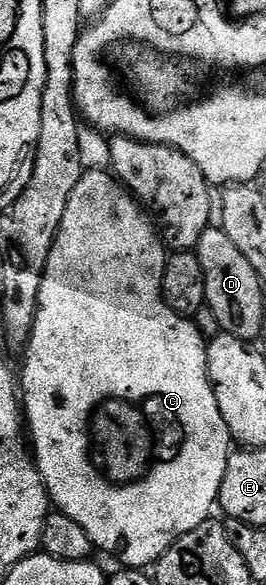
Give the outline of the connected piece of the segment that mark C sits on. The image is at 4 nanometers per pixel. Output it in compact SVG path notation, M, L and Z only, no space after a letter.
M88 168L86 172L84 172L81 183L77 183L77 187L73 187L73 195L69 195L69 203L65 207L65 215L61 215L61 227L55 237L53 247L49 251L49 263L45 267L43 278L41 279L39 309L35 312L35 325L31 328L31 340L28 341L25 346L27 358L23 361L23 373L21 369L21 405L25 410L25 425L29 430L30 444L33 446L35 465L39 468L39 474L43 477L50 504L54 506L58 512L69 515L69 519L73 519L73 523L77 523L77 527L81 527L81 531L85 531L85 535L89 535L92 546L94 546L98 552L100 549L103 553L112 553L112 555L119 560L118 564L120 566L142 569L144 567L154 566L159 558L163 556L164 551L169 548L174 541L181 539L189 531L201 527L201 523L205 523L212 516L211 508L214 510L219 500L221 483L225 479L225 471L227 470L227 461L231 458L233 452L233 442L229 427L221 415L221 407L217 407L217 395L207 374L207 341L199 334L199 329L195 325L194 320L184 317L181 313L174 313L171 308L163 302L163 276L165 275L165 267L167 266L169 256L168 250L163 244L163 239L159 236L152 218L144 212L139 202L127 192L126 188L124 188L106 168L104 169L105 170Z

